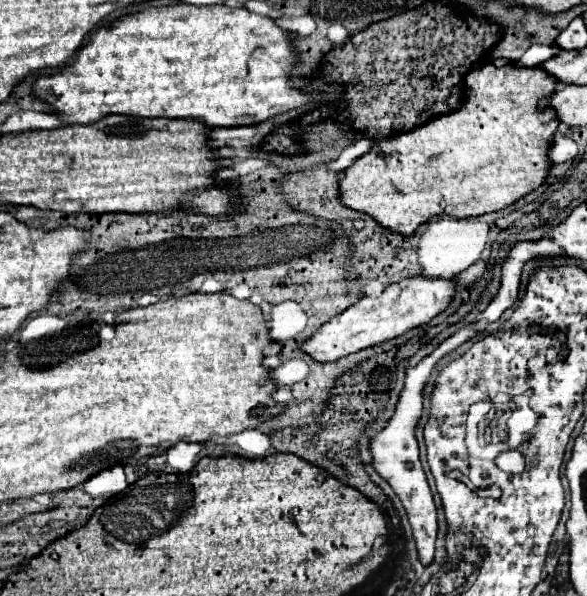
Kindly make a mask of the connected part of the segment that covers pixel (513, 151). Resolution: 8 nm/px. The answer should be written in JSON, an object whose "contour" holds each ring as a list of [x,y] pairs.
{"contour":[[[483,61],[465,77],[465,85],[467,91],[461,109],[435,117],[427,121],[427,125],[419,125],[411,131],[375,141],[373,147],[345,171],[339,183],[343,203],[361,213],[369,213],[379,225],[395,233],[413,235],[421,223],[435,215],[463,219],[499,211],[543,185],[551,169],[549,149],[559,119],[553,107],[539,109],[539,103],[553,97],[557,79],[543,67],[521,67],[517,63],[497,67],[491,61]]]}

